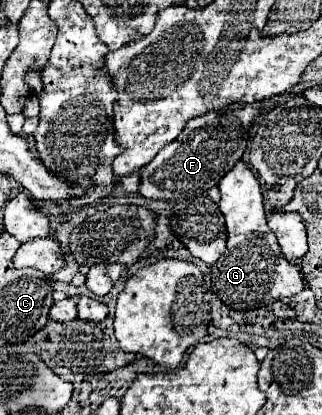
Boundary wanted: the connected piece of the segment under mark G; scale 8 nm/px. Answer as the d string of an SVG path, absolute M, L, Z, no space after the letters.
M238 162L220 180L218 186L222 194L218 208L226 218L228 242L226 242L226 252L216 260L214 266L210 266L212 292L218 298L224 296L224 302L226 298L228 302L230 300L240 304L250 302L248 308L236 308L236 310L254 310L260 306L268 306L274 300L282 300L286 296L294 296L302 292L304 290L302 272L282 256L276 236L266 226L262 188L258 178L252 174L252 170L244 162Z

